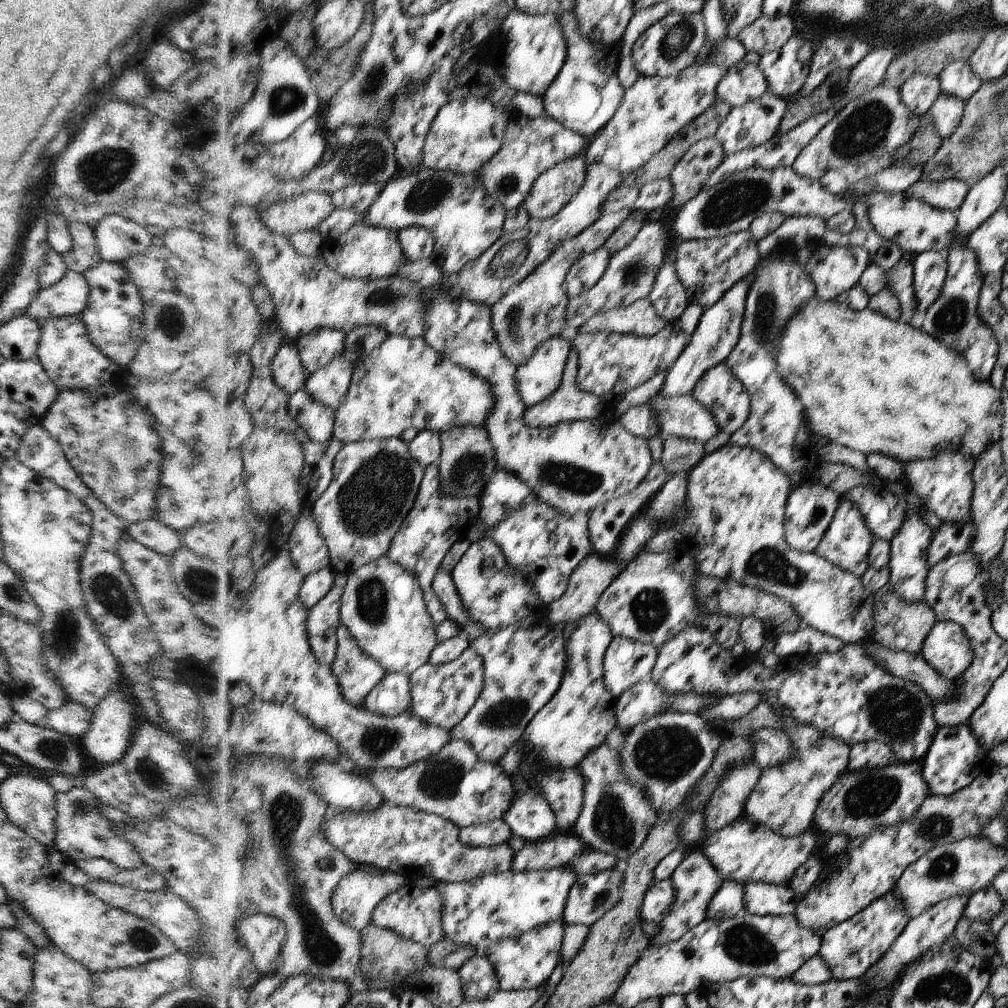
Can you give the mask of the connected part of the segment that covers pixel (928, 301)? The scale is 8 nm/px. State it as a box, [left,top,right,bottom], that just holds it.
[913,249,949,319]

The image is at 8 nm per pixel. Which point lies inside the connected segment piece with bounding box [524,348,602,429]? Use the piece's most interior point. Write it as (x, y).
(569, 403)

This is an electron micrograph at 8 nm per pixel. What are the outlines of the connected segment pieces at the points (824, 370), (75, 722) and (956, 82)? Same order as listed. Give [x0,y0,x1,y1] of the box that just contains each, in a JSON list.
[[777,298,1005,465],[44,703,95,737],[938,60,982,101]]

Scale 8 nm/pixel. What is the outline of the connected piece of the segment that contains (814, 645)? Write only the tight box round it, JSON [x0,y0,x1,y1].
[772,621,844,660]

